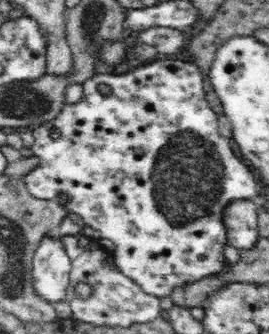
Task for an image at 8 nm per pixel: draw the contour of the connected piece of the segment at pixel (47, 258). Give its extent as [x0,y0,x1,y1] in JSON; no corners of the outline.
[34,231,72,303]

